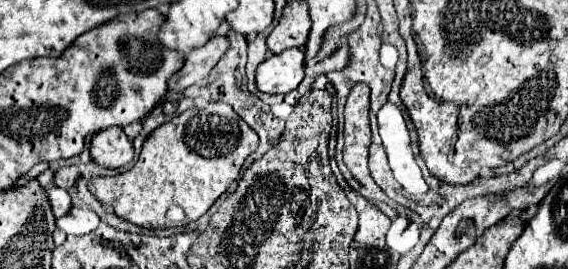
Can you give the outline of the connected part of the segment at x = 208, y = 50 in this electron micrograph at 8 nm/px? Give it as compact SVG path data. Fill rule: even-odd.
M214 35L206 45L192 49L186 55L184 67L168 79L168 89L174 93L182 93L186 87L204 79L212 71L212 67L222 59L222 55L228 51L228 47L230 47L228 37Z

